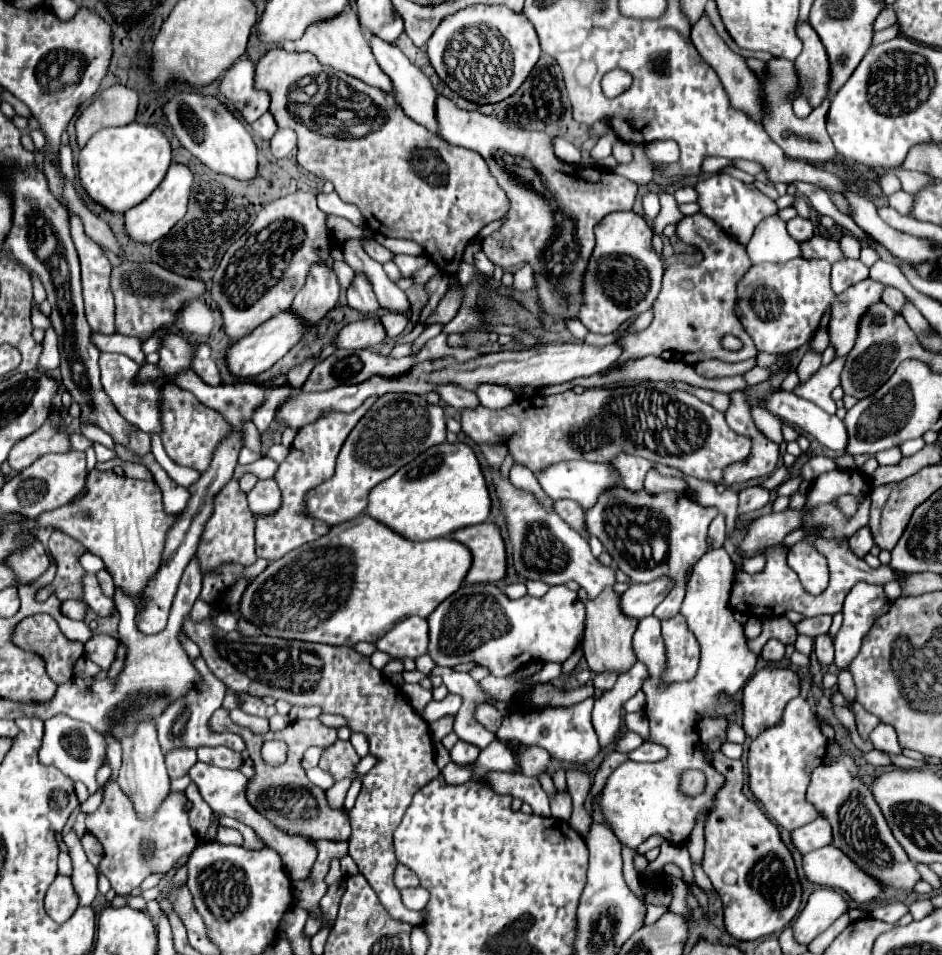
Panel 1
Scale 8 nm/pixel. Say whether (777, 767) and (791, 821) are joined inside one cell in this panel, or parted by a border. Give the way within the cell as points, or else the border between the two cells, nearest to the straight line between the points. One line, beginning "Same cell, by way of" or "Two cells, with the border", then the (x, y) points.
Same cell, by way of (785, 804), (792, 815)

